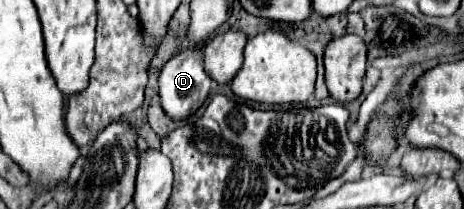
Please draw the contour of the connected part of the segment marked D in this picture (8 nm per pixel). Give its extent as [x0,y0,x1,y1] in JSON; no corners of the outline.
[159,49,211,121]

